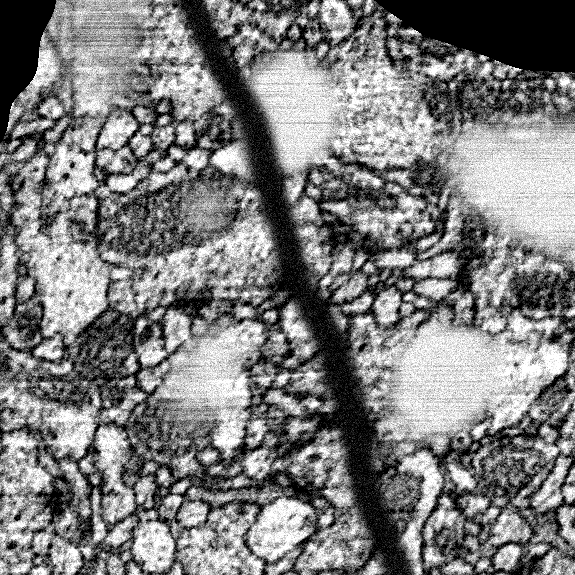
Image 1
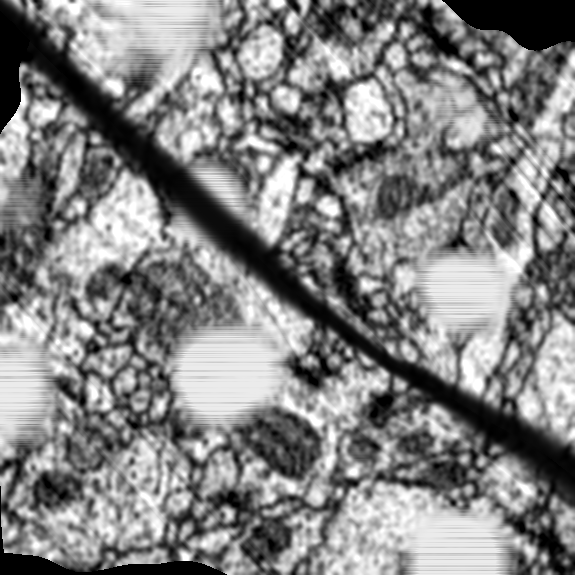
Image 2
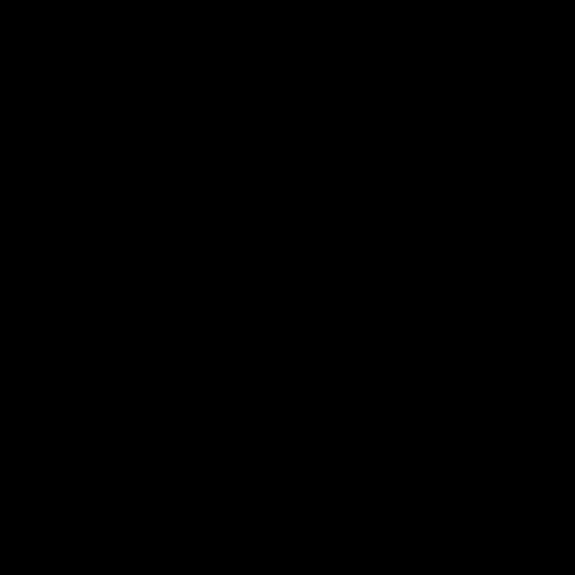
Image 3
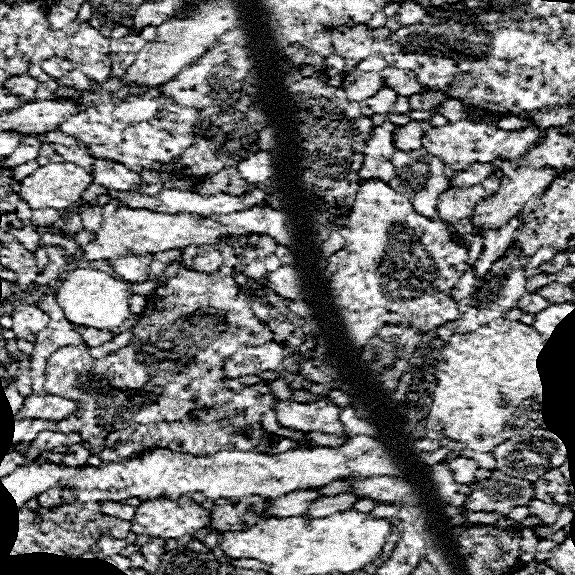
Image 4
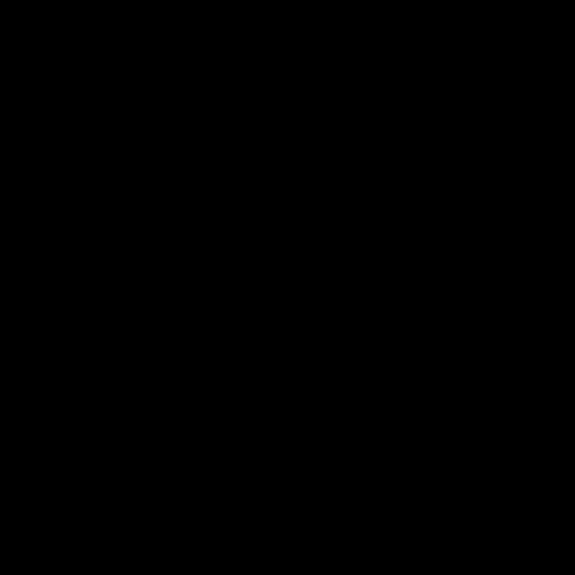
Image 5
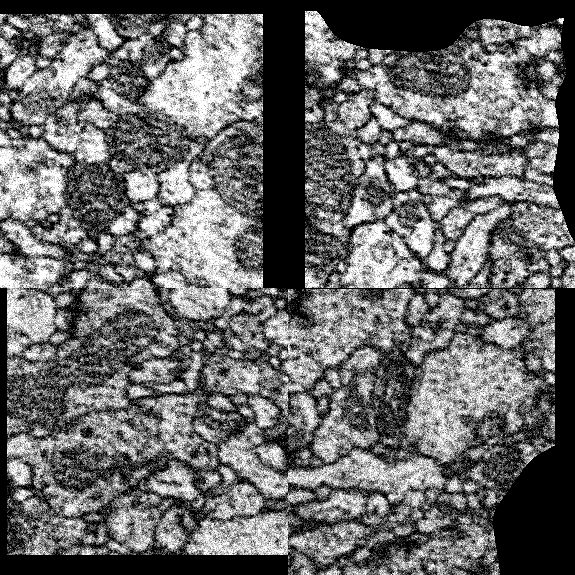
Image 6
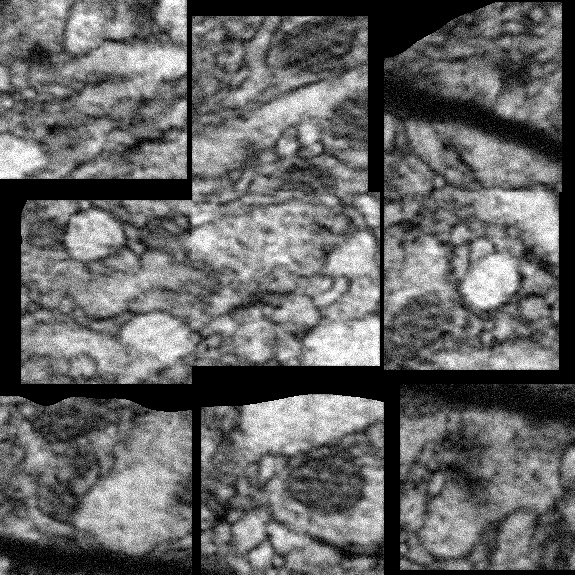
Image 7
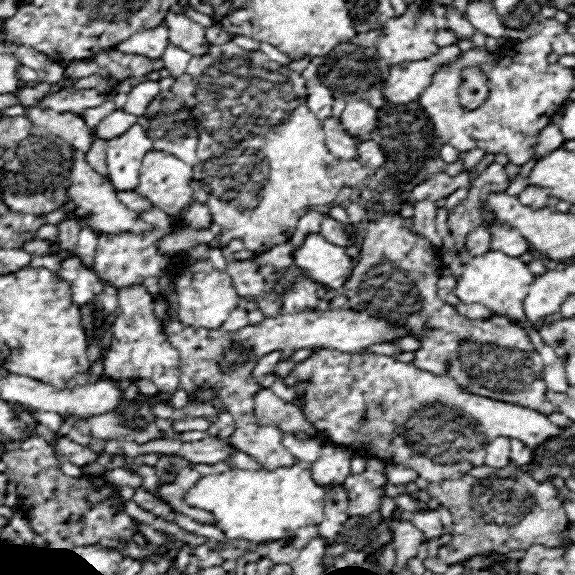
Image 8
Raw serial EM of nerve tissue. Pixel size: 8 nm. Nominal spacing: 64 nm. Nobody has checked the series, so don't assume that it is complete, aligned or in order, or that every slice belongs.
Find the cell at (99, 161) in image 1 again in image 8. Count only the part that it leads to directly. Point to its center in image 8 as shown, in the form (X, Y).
(189, 36)

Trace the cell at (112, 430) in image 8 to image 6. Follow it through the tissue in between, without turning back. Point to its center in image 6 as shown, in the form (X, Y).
(344, 507)

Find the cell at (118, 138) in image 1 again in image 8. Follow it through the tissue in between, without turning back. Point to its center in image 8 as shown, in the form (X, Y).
(153, 44)

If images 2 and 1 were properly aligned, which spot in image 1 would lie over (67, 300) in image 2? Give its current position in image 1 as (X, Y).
(55, 203)

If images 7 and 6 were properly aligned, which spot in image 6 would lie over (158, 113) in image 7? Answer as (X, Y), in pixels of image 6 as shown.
(405, 520)

